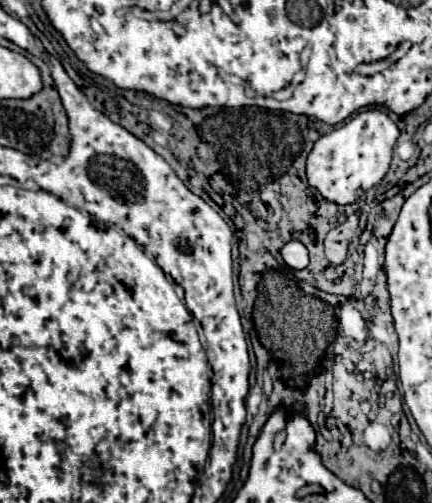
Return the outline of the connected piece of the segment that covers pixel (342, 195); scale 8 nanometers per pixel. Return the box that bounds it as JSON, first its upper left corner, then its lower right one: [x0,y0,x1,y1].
[306,109,400,205]

